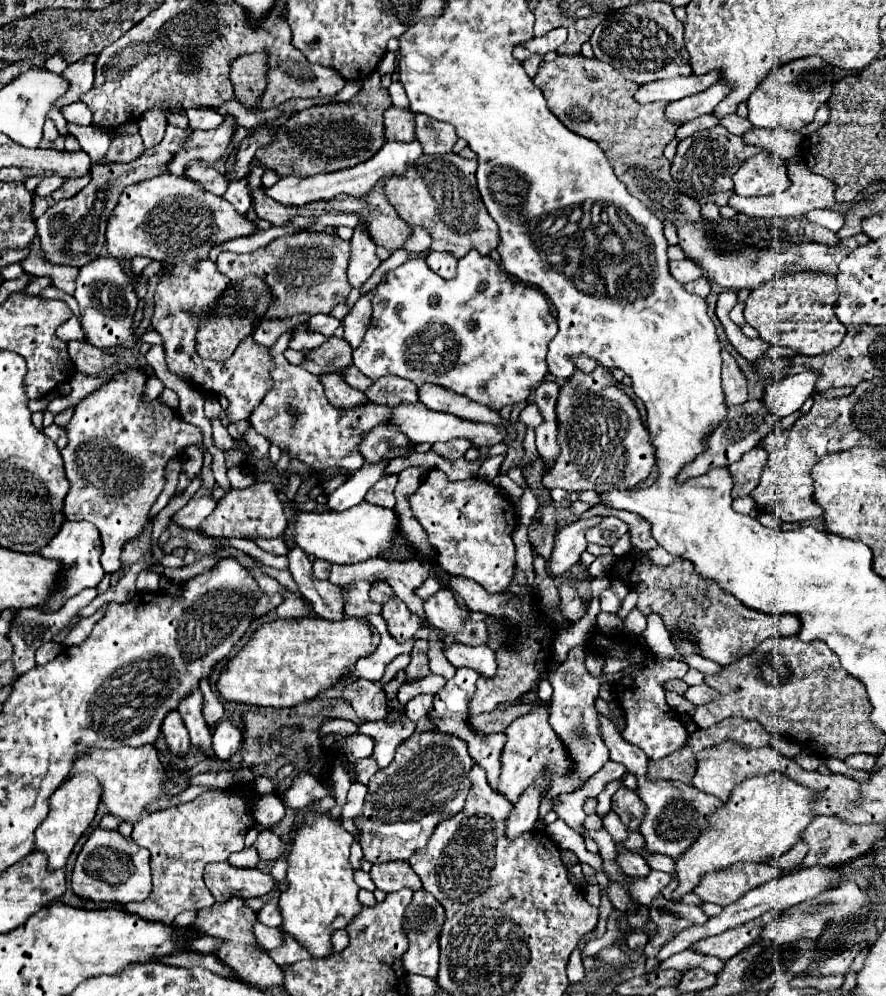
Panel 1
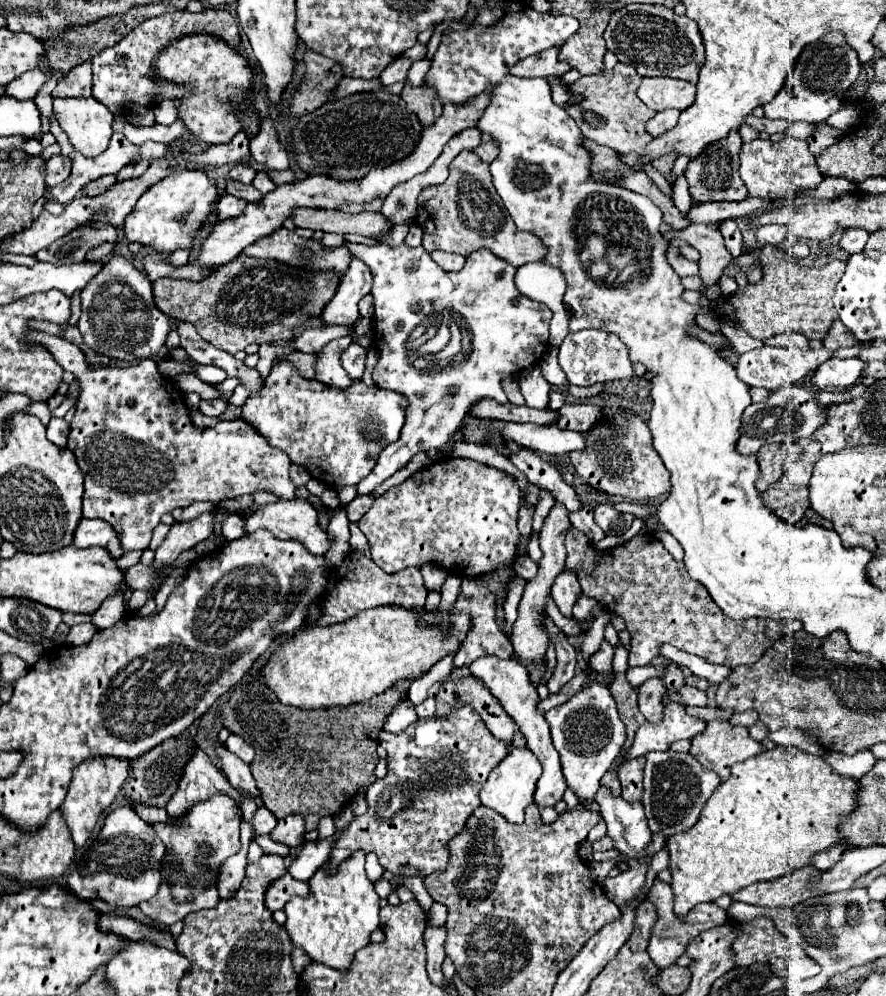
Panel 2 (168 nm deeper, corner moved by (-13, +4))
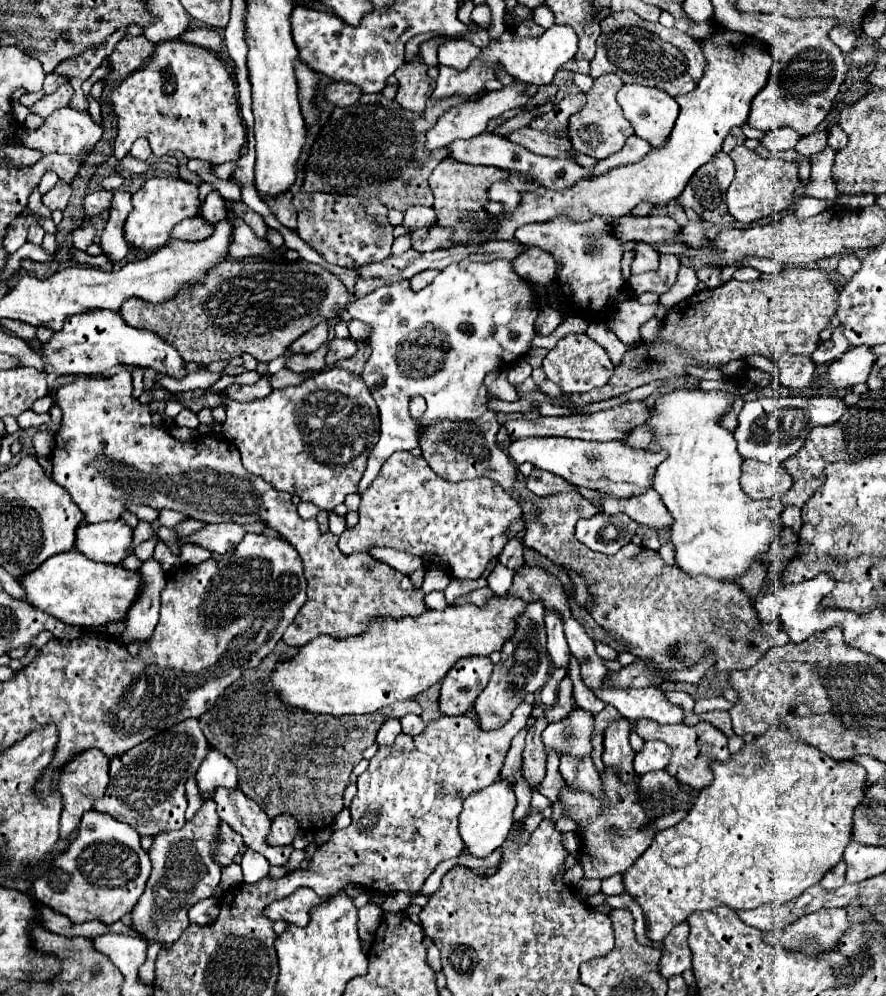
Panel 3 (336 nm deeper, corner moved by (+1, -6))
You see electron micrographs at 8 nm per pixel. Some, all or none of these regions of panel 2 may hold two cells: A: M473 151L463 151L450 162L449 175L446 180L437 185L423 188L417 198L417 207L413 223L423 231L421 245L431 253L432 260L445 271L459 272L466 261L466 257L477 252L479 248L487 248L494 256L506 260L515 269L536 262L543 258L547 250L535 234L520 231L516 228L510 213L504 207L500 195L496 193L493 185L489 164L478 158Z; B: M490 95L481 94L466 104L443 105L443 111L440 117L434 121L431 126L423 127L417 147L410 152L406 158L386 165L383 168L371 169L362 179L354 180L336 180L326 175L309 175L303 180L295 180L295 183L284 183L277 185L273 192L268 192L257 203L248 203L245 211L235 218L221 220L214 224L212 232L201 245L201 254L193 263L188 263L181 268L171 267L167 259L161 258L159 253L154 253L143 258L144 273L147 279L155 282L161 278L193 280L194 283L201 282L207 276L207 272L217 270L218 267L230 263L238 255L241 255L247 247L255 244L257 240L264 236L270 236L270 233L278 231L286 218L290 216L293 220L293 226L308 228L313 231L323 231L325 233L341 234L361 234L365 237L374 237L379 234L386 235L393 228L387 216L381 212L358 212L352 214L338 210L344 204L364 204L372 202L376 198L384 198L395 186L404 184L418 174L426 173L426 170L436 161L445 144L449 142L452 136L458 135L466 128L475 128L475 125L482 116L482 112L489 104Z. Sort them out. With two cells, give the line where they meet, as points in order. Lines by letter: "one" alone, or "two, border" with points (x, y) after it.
A: two, border (431, 253), (439, 249), (441, 251), (459, 253), (465, 257)
B: two, border (336, 209), (298, 206), (289, 213), (290, 215)

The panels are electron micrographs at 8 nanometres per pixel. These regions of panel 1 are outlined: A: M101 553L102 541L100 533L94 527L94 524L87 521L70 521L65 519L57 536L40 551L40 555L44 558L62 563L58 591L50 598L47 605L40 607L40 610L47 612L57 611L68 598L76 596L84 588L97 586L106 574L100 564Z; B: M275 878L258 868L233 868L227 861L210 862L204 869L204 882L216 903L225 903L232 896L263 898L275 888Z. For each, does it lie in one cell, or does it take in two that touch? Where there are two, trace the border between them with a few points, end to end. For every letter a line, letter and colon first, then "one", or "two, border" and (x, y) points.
A: one
B: one

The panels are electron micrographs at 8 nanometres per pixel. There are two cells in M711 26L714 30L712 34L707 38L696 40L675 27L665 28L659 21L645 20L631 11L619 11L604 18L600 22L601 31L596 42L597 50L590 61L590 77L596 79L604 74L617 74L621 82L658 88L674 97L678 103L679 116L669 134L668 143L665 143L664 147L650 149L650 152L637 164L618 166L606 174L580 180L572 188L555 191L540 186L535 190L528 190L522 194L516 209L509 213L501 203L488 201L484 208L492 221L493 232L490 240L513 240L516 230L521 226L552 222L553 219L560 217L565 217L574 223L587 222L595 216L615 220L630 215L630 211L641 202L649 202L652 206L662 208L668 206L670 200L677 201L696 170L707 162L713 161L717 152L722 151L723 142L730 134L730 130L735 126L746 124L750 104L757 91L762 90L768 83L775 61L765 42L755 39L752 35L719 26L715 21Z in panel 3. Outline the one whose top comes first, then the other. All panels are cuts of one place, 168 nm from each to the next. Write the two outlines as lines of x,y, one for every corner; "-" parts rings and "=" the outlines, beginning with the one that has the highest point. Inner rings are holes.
631,11
609,14
600,22
596,53
590,61
593,79
604,74
617,74
621,82
641,84
663,90
677,98
689,94
704,77
707,59
701,45
675,27
665,28
659,21
648,21
=
715,21
711,26
714,30
712,34
697,40
708,61
704,77
692,92
674,98
678,103
679,116
664,147
650,149
637,164
618,166
606,174
580,180
566,190
547,190
541,186
528,190
522,194
516,209
509,213
501,203
488,201
484,208
492,221
490,240
513,240
516,230
521,226
552,222
560,217
574,223
587,222
595,216
615,220
630,215
630,211
641,202
662,208
668,206
670,200
677,201
696,170
713,161
717,152
722,151
723,142
730,130
746,124
750,104
757,91
768,83
775,61
765,42
752,35
719,26

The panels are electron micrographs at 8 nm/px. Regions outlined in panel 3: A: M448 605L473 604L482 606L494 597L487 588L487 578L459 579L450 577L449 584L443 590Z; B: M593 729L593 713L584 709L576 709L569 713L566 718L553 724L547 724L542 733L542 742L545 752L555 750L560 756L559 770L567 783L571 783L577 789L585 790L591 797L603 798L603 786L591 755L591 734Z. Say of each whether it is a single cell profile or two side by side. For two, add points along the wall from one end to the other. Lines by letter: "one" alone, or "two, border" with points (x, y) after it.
A: two, border (486, 587), (474, 589), (460, 596), (456, 600), (456, 604)
B: two, border (560, 755), (563, 752), (567, 752), (574, 756), (589, 756)

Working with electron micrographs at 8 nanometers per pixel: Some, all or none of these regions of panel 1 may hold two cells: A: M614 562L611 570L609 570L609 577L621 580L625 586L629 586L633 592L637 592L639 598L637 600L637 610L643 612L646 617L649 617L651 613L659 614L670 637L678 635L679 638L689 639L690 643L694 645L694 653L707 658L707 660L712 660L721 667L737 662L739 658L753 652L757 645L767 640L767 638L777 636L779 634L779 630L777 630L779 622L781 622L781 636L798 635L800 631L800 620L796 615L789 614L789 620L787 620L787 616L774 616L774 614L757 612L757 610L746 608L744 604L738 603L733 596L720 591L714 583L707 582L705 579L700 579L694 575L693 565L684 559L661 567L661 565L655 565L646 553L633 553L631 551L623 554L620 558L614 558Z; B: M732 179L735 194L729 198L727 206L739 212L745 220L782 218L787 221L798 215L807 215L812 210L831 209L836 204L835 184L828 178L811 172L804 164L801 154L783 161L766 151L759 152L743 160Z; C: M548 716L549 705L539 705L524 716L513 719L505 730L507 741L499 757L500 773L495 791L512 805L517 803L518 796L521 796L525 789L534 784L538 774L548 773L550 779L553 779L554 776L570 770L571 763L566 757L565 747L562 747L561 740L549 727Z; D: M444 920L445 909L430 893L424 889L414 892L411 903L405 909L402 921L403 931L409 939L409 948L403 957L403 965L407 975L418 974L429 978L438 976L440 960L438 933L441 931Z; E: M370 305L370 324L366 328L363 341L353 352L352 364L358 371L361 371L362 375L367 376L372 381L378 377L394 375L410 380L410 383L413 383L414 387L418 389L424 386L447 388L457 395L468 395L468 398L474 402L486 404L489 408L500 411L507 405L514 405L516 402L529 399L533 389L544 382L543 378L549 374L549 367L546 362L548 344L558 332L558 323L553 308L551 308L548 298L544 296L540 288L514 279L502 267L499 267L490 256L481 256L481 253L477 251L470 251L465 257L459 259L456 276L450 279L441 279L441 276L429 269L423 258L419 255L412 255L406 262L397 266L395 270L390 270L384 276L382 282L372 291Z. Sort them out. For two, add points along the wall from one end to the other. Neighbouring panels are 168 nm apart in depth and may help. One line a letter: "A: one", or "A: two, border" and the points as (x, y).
A: one
B: two, border (786, 161), (787, 176), (790, 183), (782, 191), (751, 196), (735, 194)
C: one
D: one
E: one

